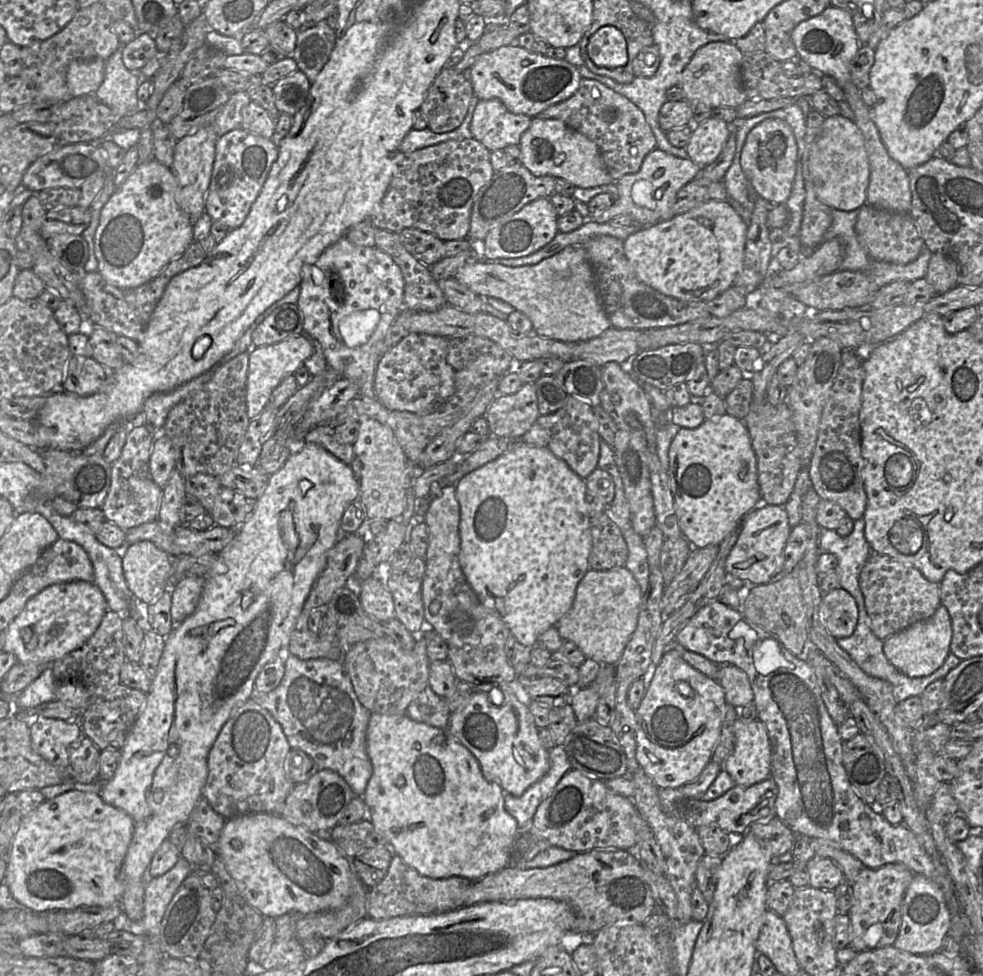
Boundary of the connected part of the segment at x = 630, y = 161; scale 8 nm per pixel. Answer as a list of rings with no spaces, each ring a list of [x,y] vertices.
[[[581,78],[579,88],[571,97],[549,106],[536,117],[560,120],[592,140],[598,146],[603,162],[614,181],[619,180],[624,175],[637,173],[645,157],[657,147],[655,135],[642,110],[625,96],[593,79]]]

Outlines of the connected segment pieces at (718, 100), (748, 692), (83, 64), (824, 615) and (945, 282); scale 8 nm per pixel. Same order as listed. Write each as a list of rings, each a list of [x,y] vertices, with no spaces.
[[[714,41],[700,47],[682,72],[680,86],[686,101],[693,106],[707,105],[711,108],[730,107],[736,109],[746,99],[740,68],[743,60],[741,51],[731,43]]]
[[[721,665],[717,679],[725,693],[728,704],[741,708],[754,701],[754,693],[747,675],[734,665]]]
[[[101,58],[71,62],[66,74],[69,94],[72,97],[93,95],[103,82],[105,64],[106,61]]]
[[[841,587],[824,594],[820,620],[825,629],[836,639],[851,636],[858,624],[859,611],[856,600]]]
[[[932,253],[924,278],[933,286],[937,295],[945,294],[958,286],[958,264],[948,255]]]

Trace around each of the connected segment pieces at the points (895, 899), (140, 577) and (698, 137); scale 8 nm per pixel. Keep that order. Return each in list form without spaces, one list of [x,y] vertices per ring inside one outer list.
[[[902,863],[877,869],[864,867],[852,886],[853,905],[849,910],[850,944],[858,954],[893,946],[901,925],[901,904],[914,873]]]
[[[144,540],[121,550],[122,568],[129,590],[146,604],[171,589],[171,557]]]
[[[715,117],[694,125],[690,141],[685,147],[689,158],[701,169],[710,165],[720,155],[730,133],[731,125]]]

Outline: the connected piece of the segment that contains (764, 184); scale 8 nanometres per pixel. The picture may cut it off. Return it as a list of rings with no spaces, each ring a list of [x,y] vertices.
[[[768,118],[752,128],[741,151],[740,163],[751,190],[770,205],[785,204],[796,174],[797,144],[791,127],[783,120]]]

